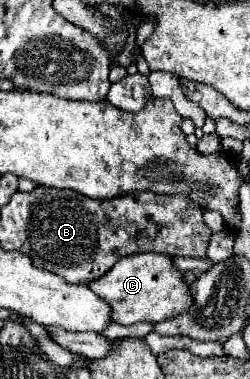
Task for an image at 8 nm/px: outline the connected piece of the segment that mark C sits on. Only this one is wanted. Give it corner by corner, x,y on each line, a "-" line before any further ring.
138,253
118,261
104,277
88,283
90,289
106,299
112,307
112,321
120,325
134,325
138,321
160,323
172,319
192,307
192,291
184,281
184,275
170,255

